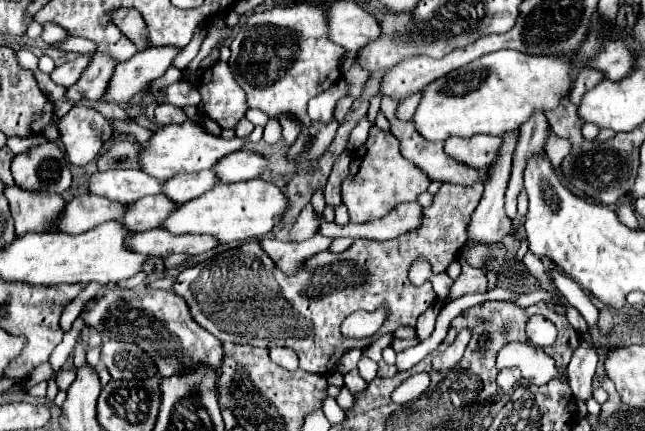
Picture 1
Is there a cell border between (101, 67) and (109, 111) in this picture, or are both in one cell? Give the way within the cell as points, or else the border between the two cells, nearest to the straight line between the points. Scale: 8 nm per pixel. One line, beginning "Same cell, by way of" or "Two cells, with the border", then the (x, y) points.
Two cells, with the border (72, 103), (76, 103), (80, 100), (103, 101)

